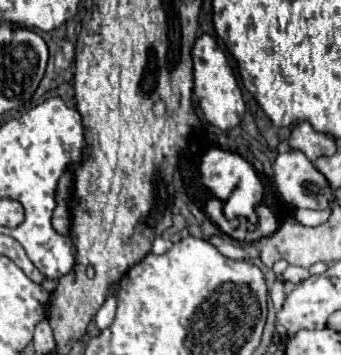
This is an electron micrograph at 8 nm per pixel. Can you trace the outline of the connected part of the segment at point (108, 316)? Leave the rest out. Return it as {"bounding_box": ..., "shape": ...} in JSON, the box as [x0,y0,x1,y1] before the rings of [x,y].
{"bounding_box":[95,285,117,331],"shape":[[[117,285],[113,287],[109,299],[103,303],[103,307],[97,311],[97,317],[95,317],[95,327],[99,331],[107,329],[111,323],[113,323],[113,317],[115,317],[115,293],[117,293]]]}

